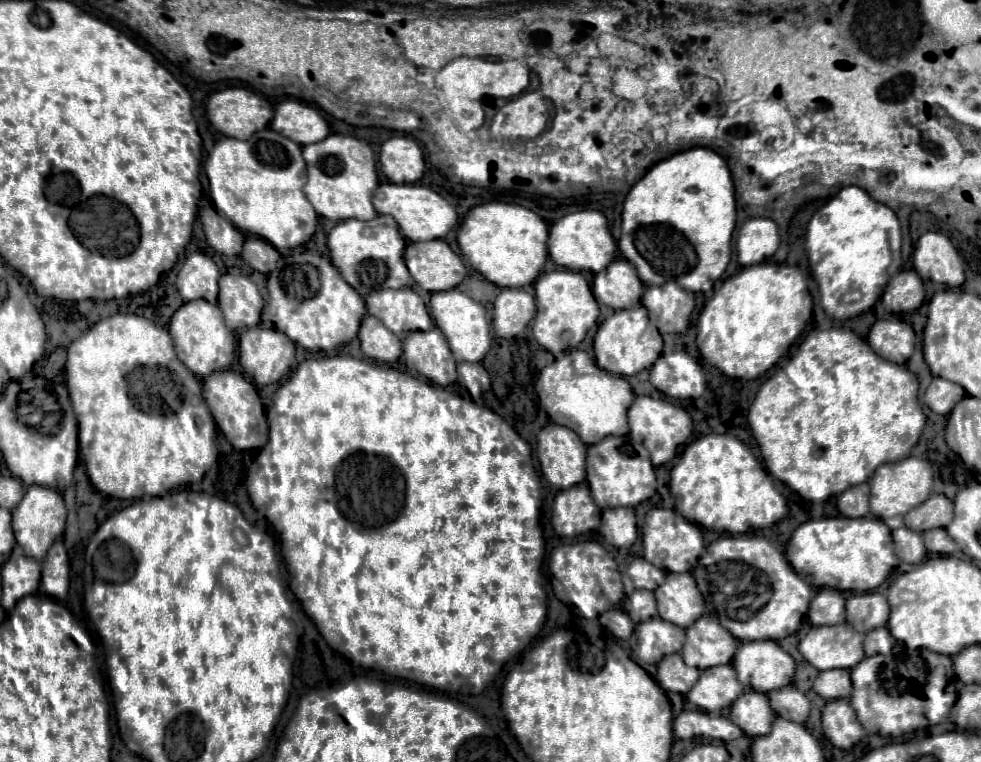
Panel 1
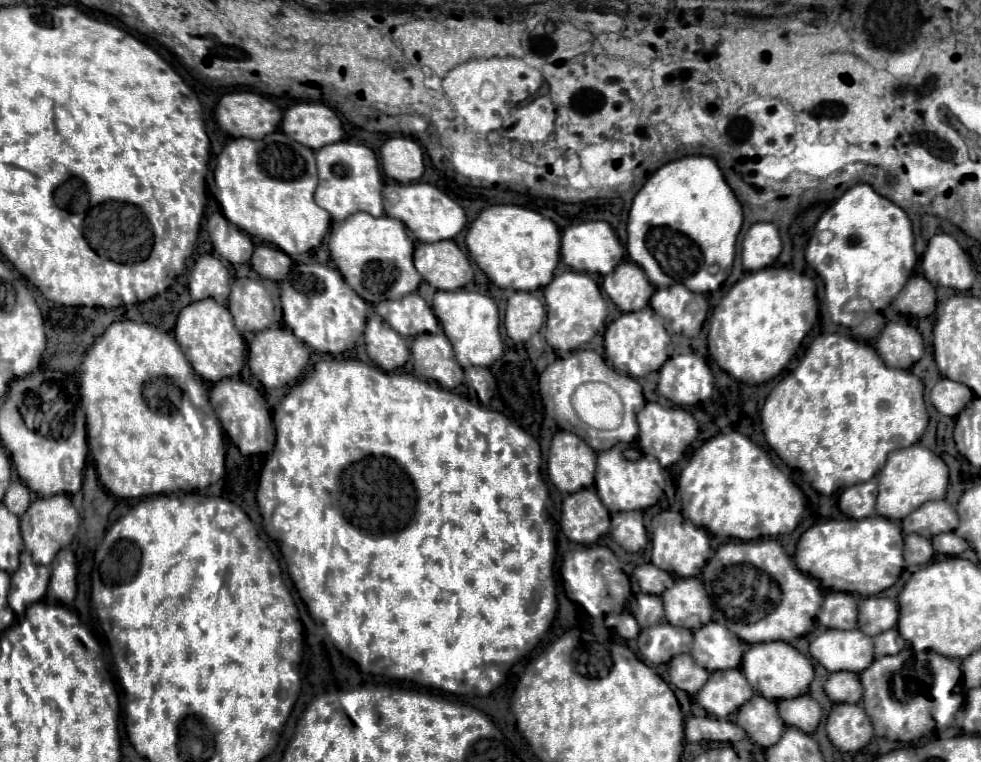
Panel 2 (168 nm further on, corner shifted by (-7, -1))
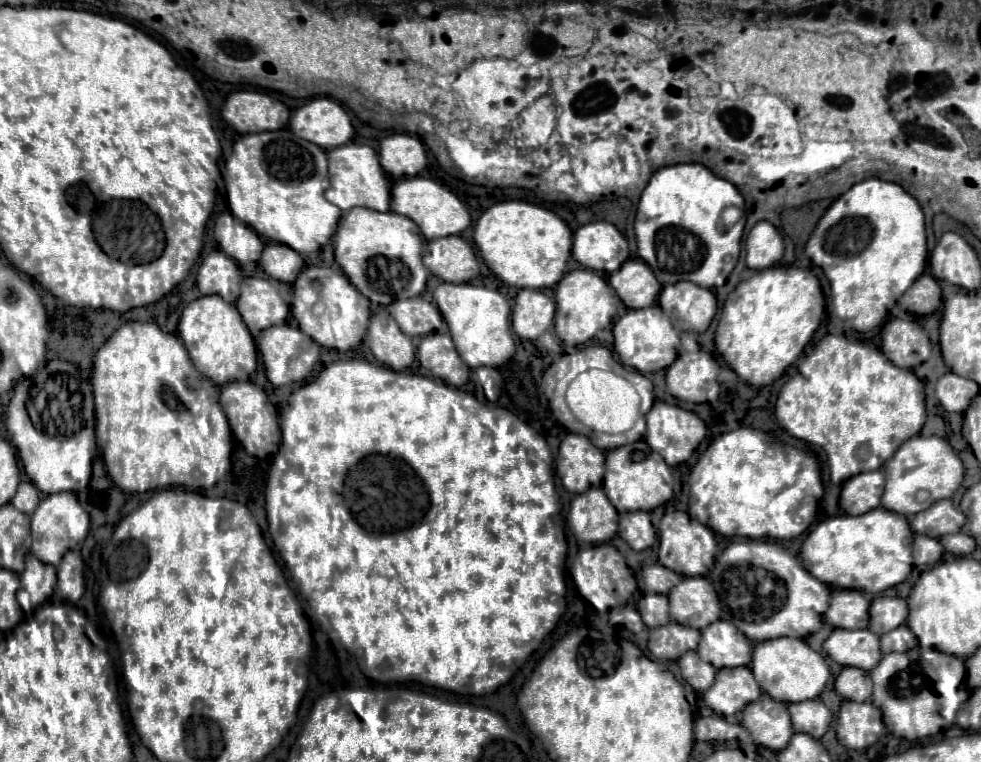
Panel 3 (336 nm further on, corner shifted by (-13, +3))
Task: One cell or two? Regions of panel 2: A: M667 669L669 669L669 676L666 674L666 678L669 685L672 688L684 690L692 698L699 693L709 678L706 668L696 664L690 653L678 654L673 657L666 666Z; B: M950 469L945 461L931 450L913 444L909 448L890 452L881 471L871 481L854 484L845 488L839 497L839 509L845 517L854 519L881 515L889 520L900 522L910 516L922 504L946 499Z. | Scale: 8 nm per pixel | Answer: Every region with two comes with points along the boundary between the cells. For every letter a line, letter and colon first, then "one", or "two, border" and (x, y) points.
A: one
B: two, border (874, 479), (876, 482), (876, 514)

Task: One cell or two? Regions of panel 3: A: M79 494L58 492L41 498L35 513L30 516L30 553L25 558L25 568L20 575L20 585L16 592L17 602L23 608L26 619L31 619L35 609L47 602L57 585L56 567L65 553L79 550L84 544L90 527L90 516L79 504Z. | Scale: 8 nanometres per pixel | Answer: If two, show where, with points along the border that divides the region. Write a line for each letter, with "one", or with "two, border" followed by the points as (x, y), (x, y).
A: two, border (30, 553), (42, 562), (56, 566)

